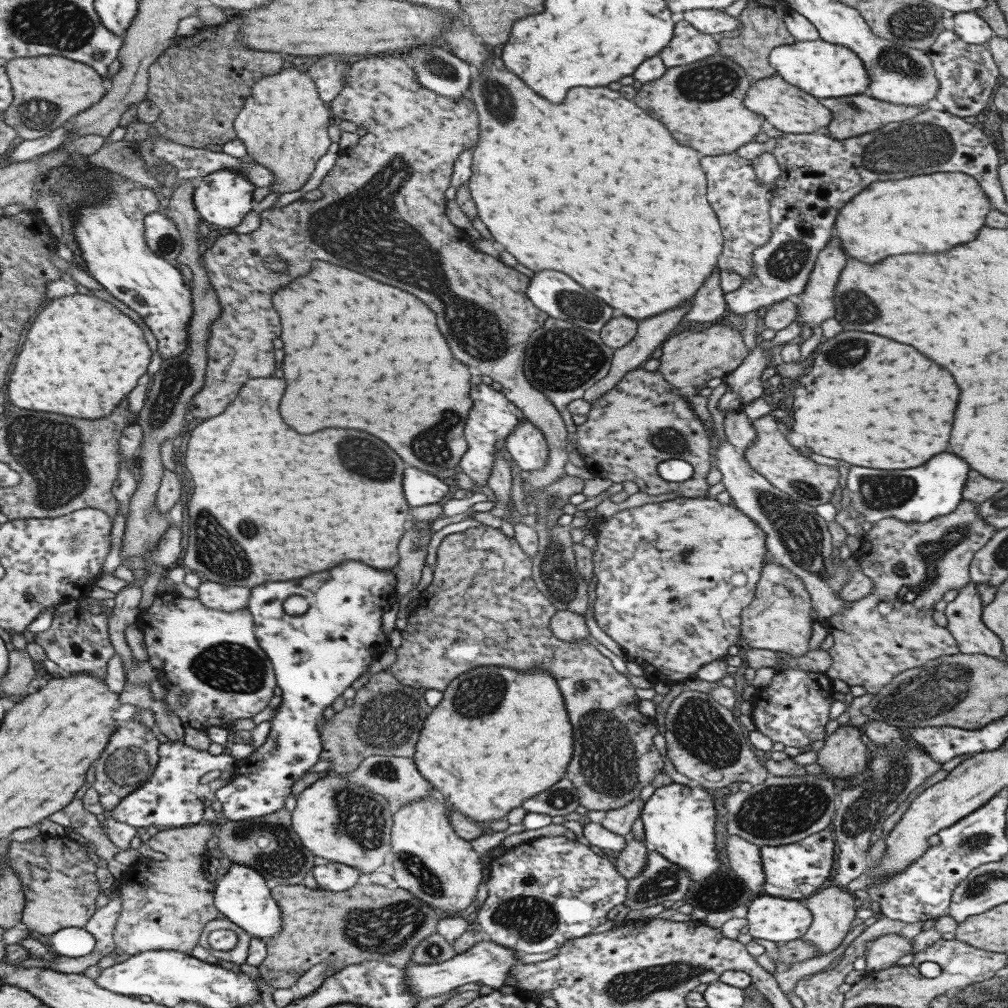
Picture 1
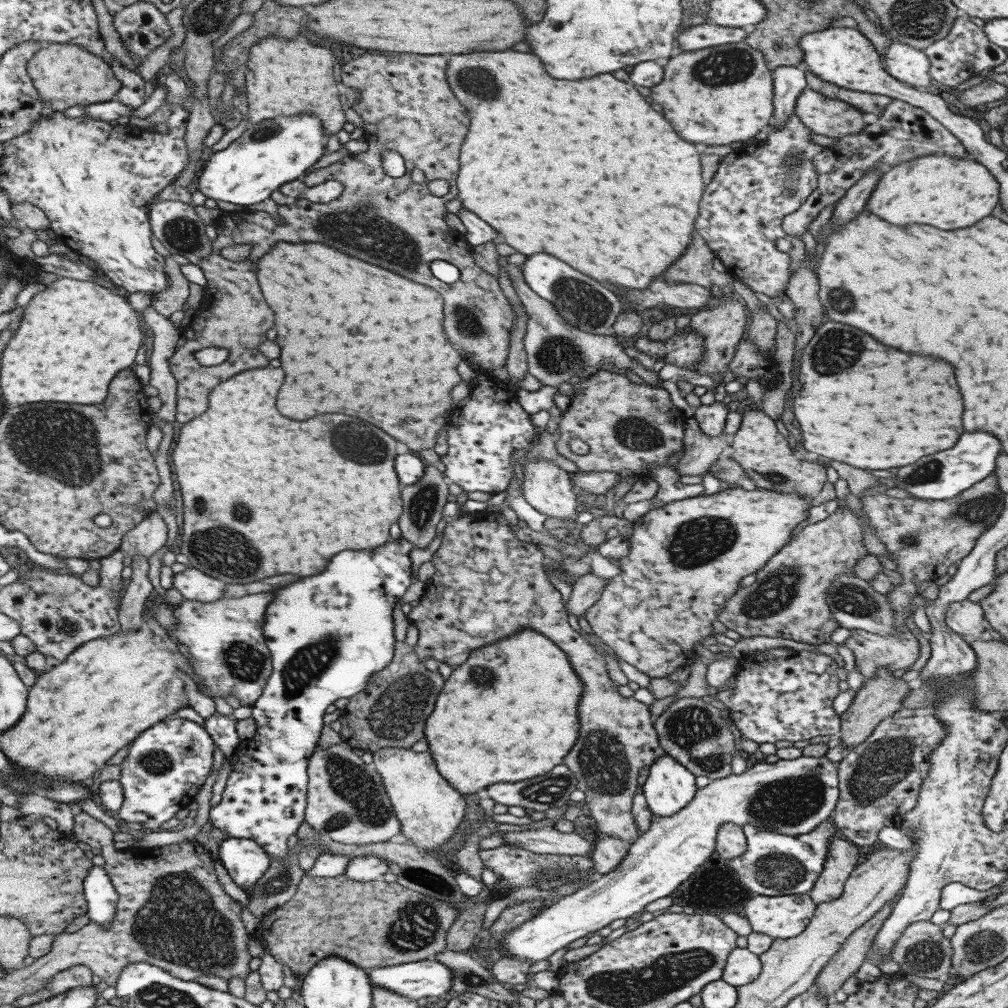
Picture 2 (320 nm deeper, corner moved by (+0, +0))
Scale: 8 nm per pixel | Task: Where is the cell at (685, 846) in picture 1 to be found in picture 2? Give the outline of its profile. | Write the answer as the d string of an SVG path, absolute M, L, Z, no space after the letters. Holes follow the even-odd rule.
M669 755L655 758L647 772L639 793L652 816L667 818L683 812L697 792L695 776Z

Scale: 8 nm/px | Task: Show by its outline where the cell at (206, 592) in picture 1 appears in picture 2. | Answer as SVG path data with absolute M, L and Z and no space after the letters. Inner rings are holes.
M186 568L172 575L172 587L183 599L191 601L208 603L222 598L223 584L223 581L207 576L196 568Z

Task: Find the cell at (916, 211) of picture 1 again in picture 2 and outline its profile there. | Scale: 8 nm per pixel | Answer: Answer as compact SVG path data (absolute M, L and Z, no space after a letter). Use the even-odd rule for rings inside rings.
M921 155L886 169L865 208L895 226L929 224L941 230L953 230L985 218L997 200L998 182L977 161L949 155Z

